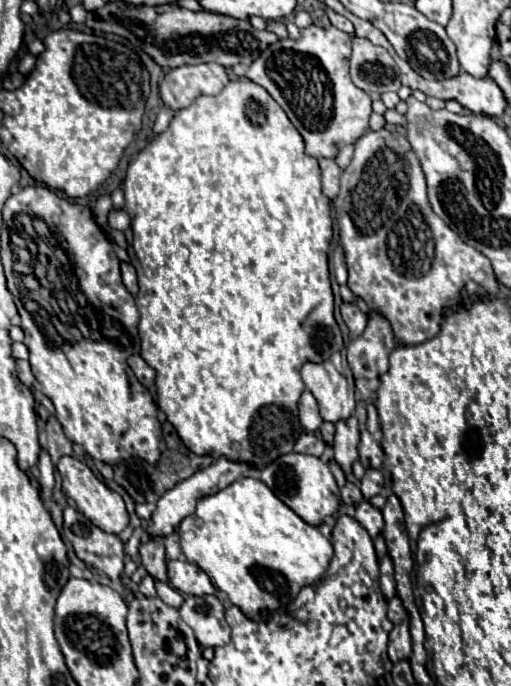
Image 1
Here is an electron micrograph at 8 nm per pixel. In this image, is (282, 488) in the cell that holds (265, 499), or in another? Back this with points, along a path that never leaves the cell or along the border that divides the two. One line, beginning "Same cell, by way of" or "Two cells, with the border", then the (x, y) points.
Two cells, with the border (255, 476), (260, 481), (263, 481), (282, 503), (288, 505), (308, 525), (318, 526)

